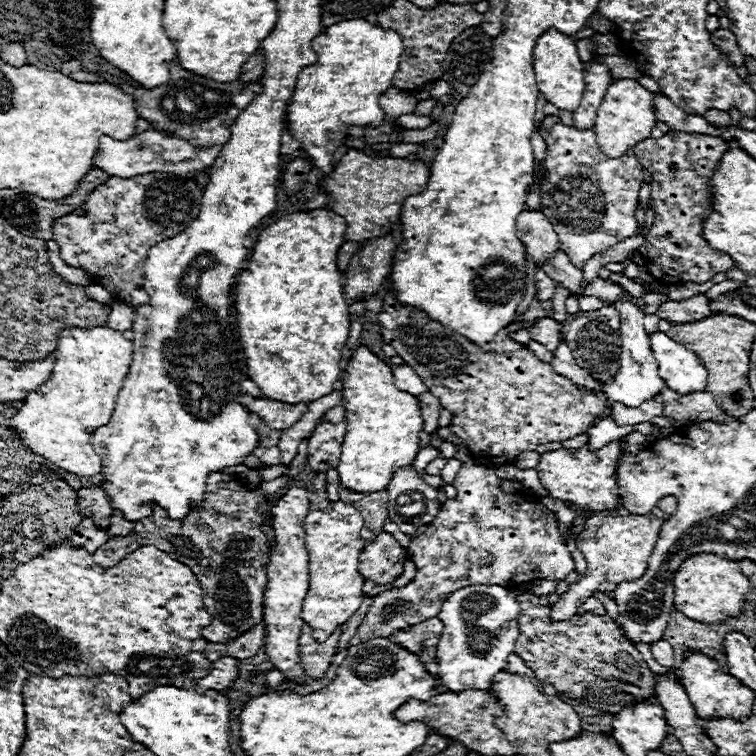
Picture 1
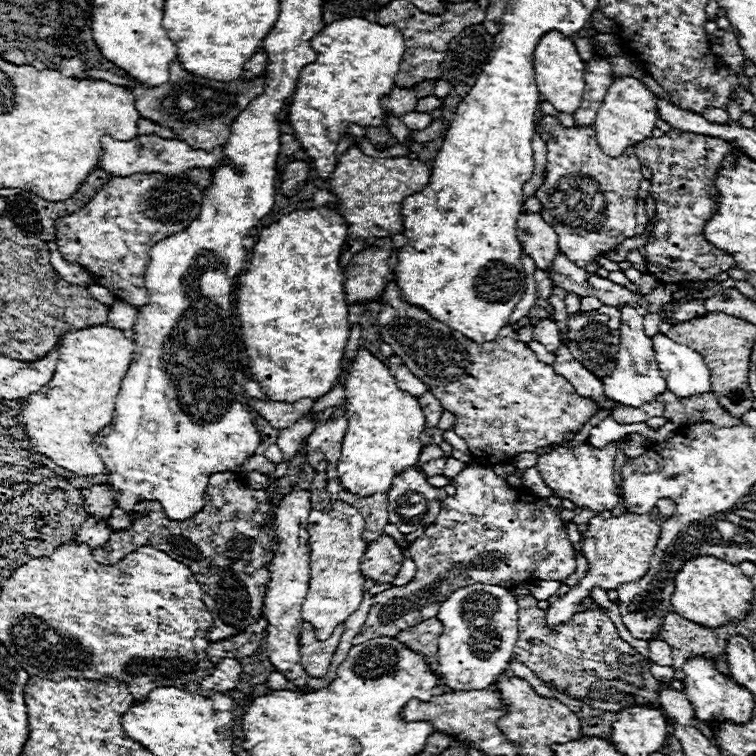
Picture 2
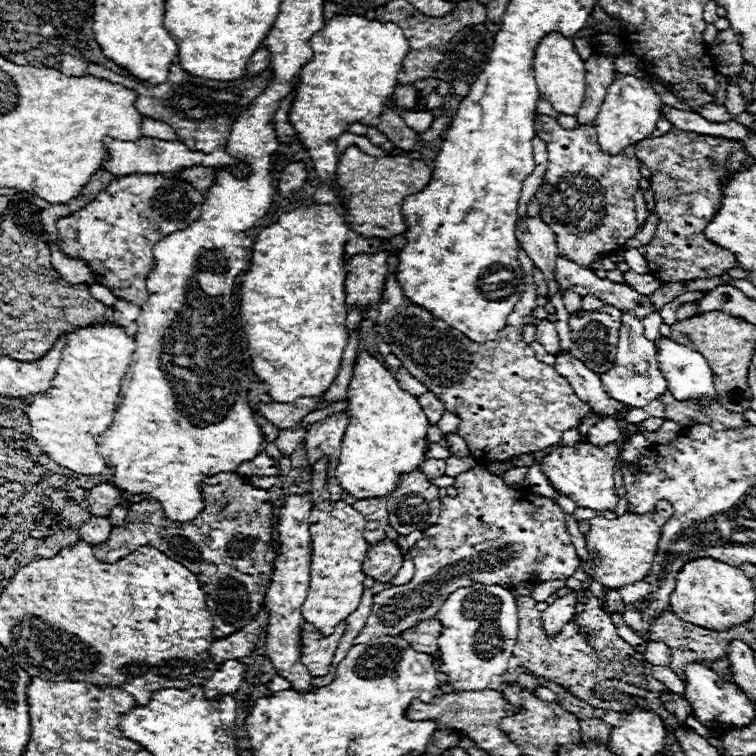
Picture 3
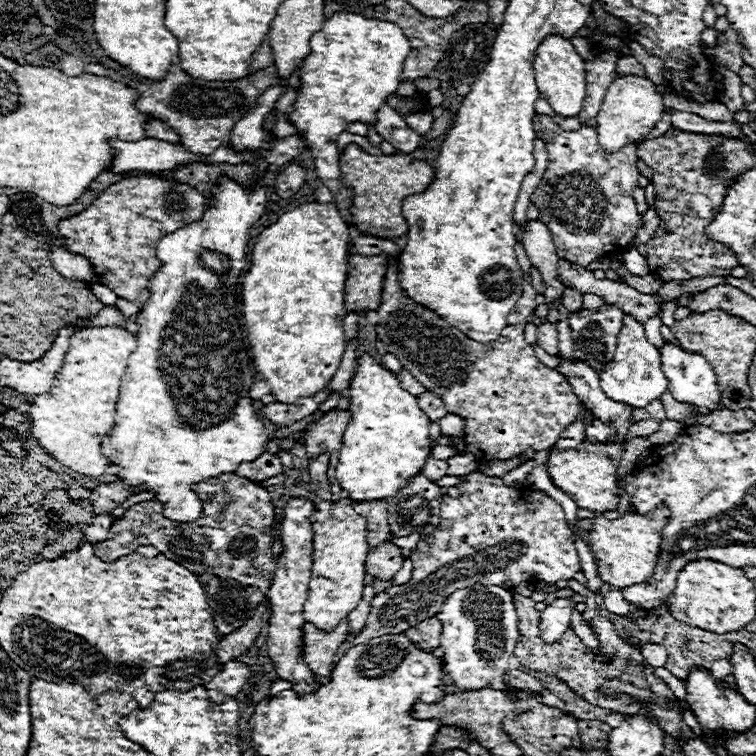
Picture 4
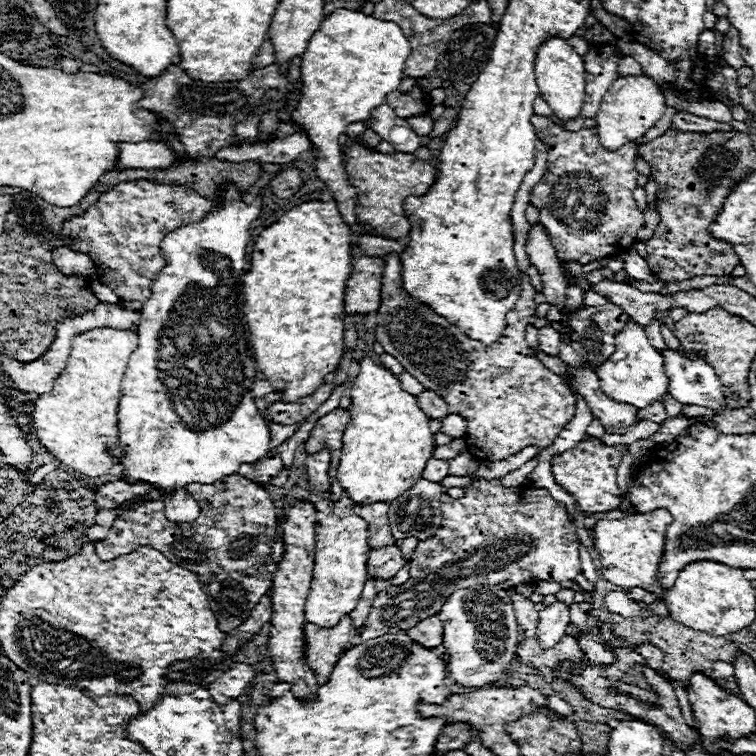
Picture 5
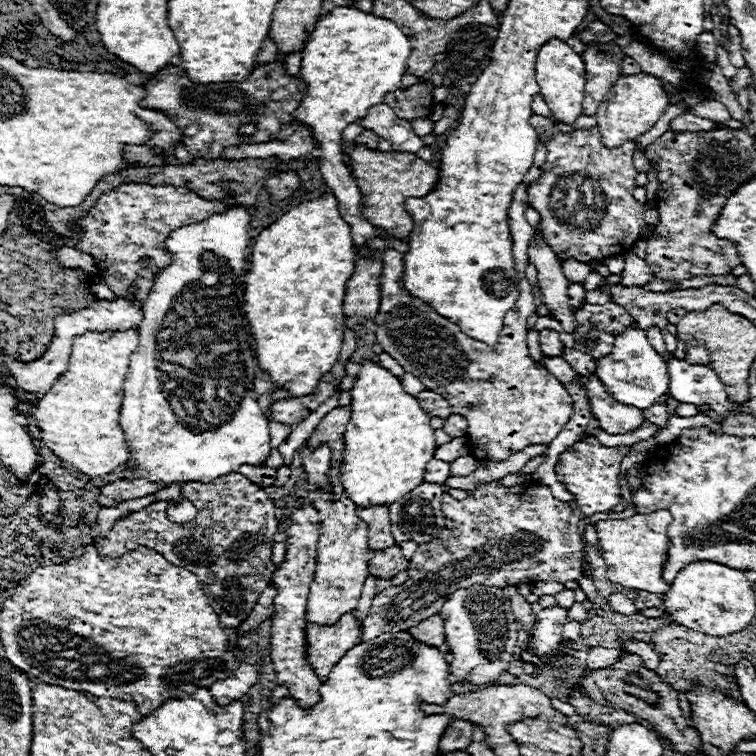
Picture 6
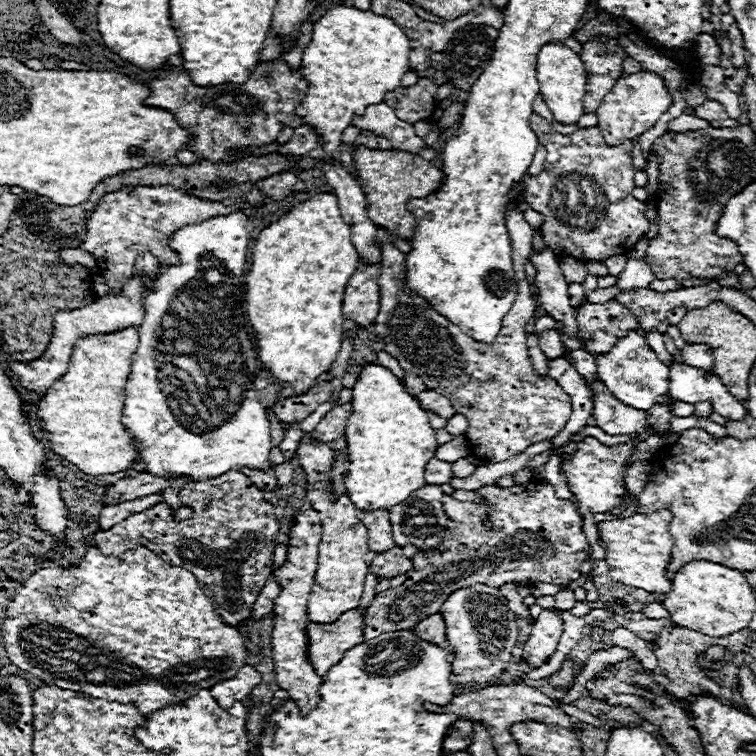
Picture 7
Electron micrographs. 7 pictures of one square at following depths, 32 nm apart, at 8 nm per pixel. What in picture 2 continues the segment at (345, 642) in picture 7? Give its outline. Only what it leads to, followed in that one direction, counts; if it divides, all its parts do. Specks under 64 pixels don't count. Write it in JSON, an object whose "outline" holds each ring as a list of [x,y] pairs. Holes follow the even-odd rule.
{"outline":[[[340,624],[328,640],[320,642],[320,640],[316,640],[314,628],[312,628],[312,642],[310,644],[300,644],[302,664],[304,664],[306,672],[308,672],[308,676],[322,678],[328,672],[330,660],[332,660],[332,656],[336,652],[336,646],[338,646],[338,640],[340,640],[342,632],[344,632],[344,626]]]}

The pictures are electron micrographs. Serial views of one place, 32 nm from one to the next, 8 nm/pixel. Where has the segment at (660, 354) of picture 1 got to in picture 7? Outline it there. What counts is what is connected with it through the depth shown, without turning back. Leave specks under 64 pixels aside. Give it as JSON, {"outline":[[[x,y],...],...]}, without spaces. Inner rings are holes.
{"outline":[[[684,362],[670,364],[670,396],[690,404],[708,400],[714,412],[732,420],[740,420],[746,414],[746,408],[726,392],[726,386],[714,372],[704,372]]]}

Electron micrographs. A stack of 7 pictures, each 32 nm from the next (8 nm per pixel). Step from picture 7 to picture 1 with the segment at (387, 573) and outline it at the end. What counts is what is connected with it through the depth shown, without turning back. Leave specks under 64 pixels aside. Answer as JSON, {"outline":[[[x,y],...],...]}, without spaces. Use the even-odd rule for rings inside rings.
{"outline":[[[380,532],[374,540],[366,542],[364,550],[360,552],[358,570],[362,572],[364,580],[372,580],[380,586],[392,584],[404,572],[406,558],[406,548],[402,548],[396,538],[388,532]]]}

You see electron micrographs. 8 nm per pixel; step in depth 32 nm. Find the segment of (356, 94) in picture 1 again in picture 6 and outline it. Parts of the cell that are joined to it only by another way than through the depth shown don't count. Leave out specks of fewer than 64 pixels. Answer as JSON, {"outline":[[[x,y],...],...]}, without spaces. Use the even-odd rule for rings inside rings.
{"outline":[[[334,8],[330,14],[326,14],[318,22],[318,30],[312,32],[302,54],[300,76],[306,82],[306,92],[292,116],[312,130],[314,142],[322,150],[322,156],[318,158],[320,176],[332,190],[340,214],[350,224],[354,244],[360,250],[368,238],[378,236],[378,230],[360,216],[362,196],[354,184],[354,178],[344,166],[340,136],[348,124],[364,118],[370,106],[382,104],[388,92],[400,88],[400,78],[406,72],[408,56],[410,40],[392,20],[376,18],[356,8]]]}

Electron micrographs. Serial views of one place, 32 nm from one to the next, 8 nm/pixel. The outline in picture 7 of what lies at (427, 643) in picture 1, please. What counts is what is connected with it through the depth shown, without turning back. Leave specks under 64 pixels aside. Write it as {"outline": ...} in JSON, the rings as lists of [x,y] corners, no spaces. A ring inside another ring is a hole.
{"outline":[[[440,614],[428,616],[420,624],[416,624],[412,632],[418,638],[422,638],[426,642],[432,642],[432,644],[438,644],[438,646],[446,642],[446,624],[444,624],[444,618]]]}

